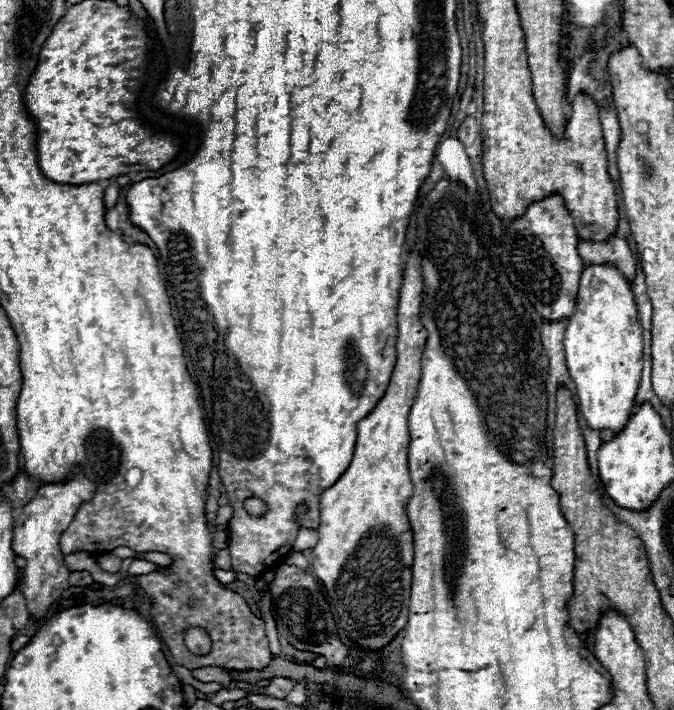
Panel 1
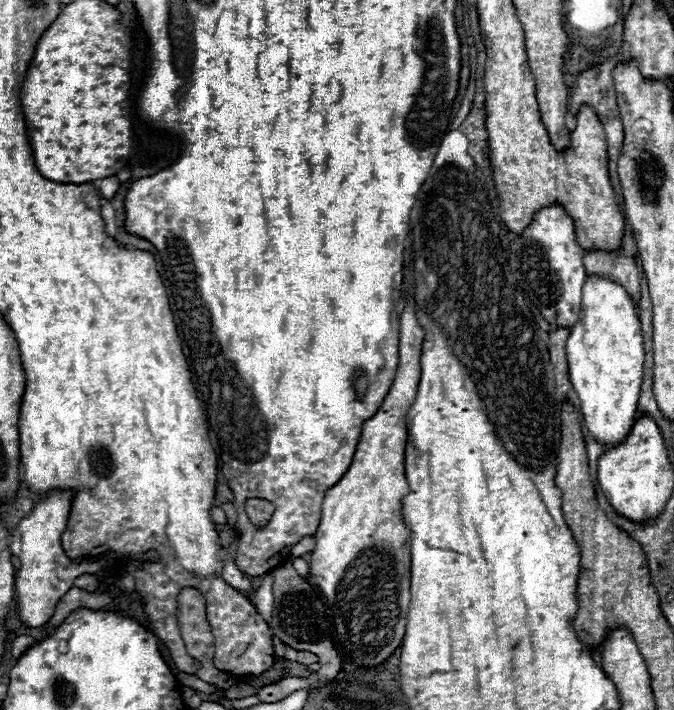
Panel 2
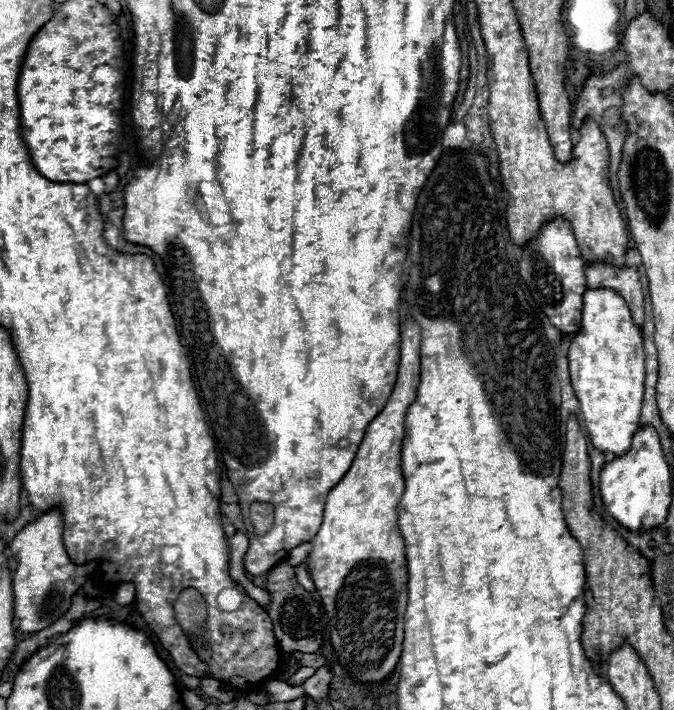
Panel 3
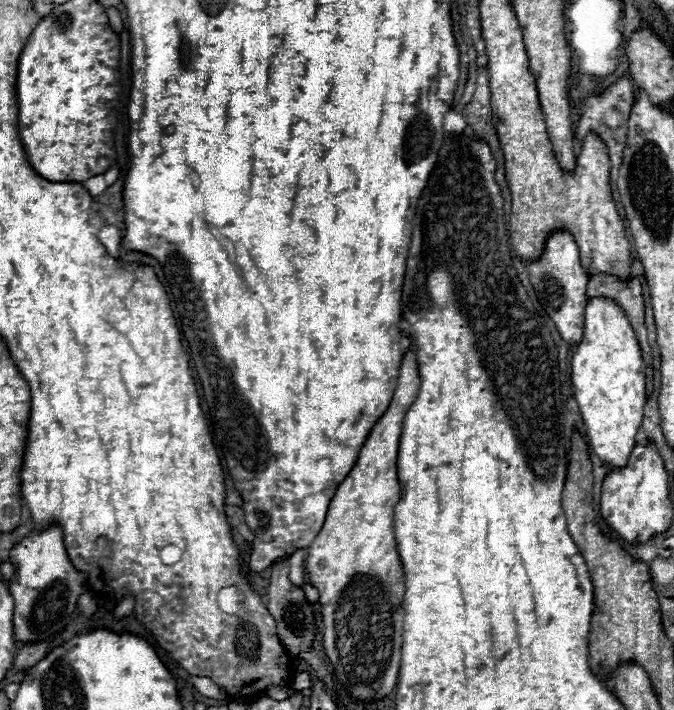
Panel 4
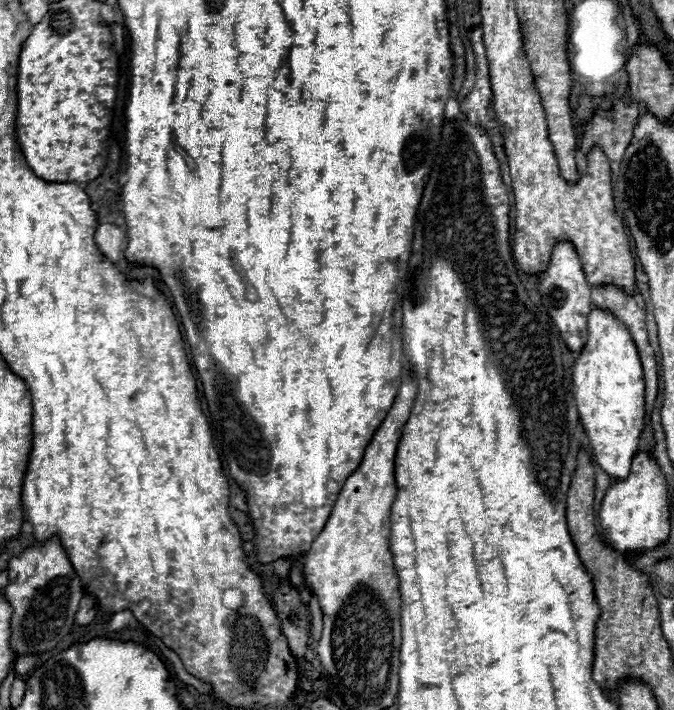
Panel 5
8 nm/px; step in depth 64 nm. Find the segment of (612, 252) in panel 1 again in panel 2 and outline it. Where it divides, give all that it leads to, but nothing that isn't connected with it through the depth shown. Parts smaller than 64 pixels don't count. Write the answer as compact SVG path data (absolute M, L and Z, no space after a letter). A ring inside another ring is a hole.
M624 250L616 254L606 254L606 252L590 252L584 256L584 270L586 274L598 274L606 276L620 286L626 288L630 294L636 310L640 306L640 278L638 278L638 264L630 258L626 258Z

